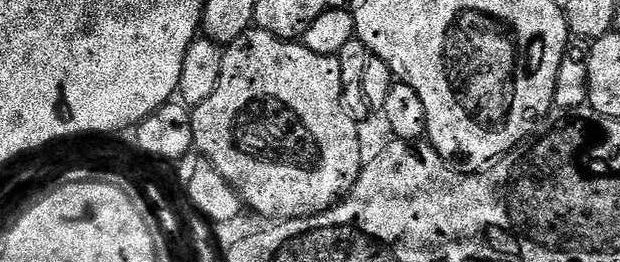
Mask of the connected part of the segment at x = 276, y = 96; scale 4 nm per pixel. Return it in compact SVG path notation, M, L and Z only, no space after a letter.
M248 29L239 39L235 39L221 54L221 70L219 83L213 94L203 103L199 103L193 110L193 144L196 152L206 161L210 161L227 179L227 183L239 194L242 202L249 205L263 217L277 217L273 219L292 219L294 217L311 217L314 213L323 213L333 208L352 190L359 179L363 168L361 157L361 133L357 130L354 114L343 104L343 90L341 87L341 68L336 57L319 55L311 51L303 43L293 39L282 39L266 29Z

